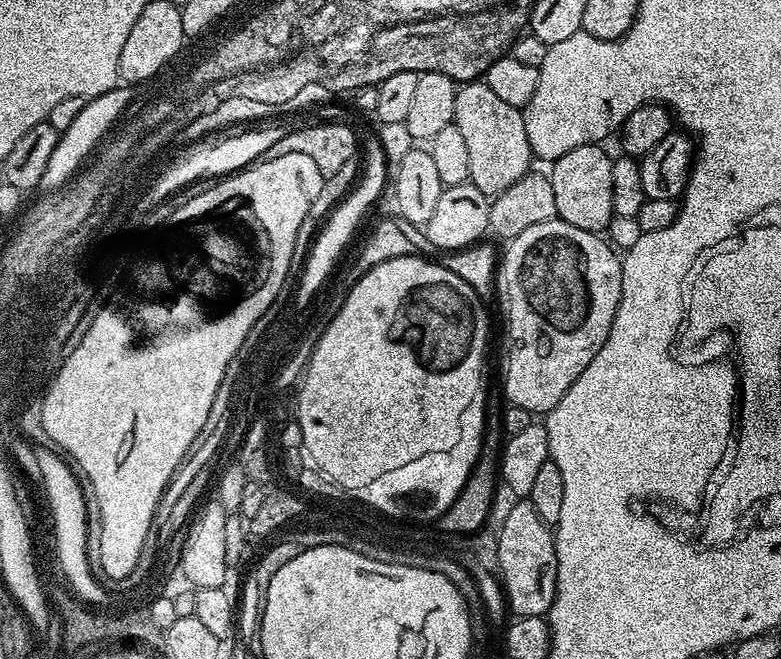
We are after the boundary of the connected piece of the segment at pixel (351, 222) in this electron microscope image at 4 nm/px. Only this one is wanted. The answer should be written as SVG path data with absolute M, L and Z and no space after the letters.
M372 133L366 135L365 138L363 136L362 148L363 151L365 148L366 156L364 155L362 160L363 170L361 176L350 193L334 207L325 219L323 226L319 229L309 249L302 275L297 283L299 286L296 292L296 302L300 306L308 305L323 286L342 252L349 244L358 224L370 206L381 196L384 186L388 182L388 166L379 135Z

